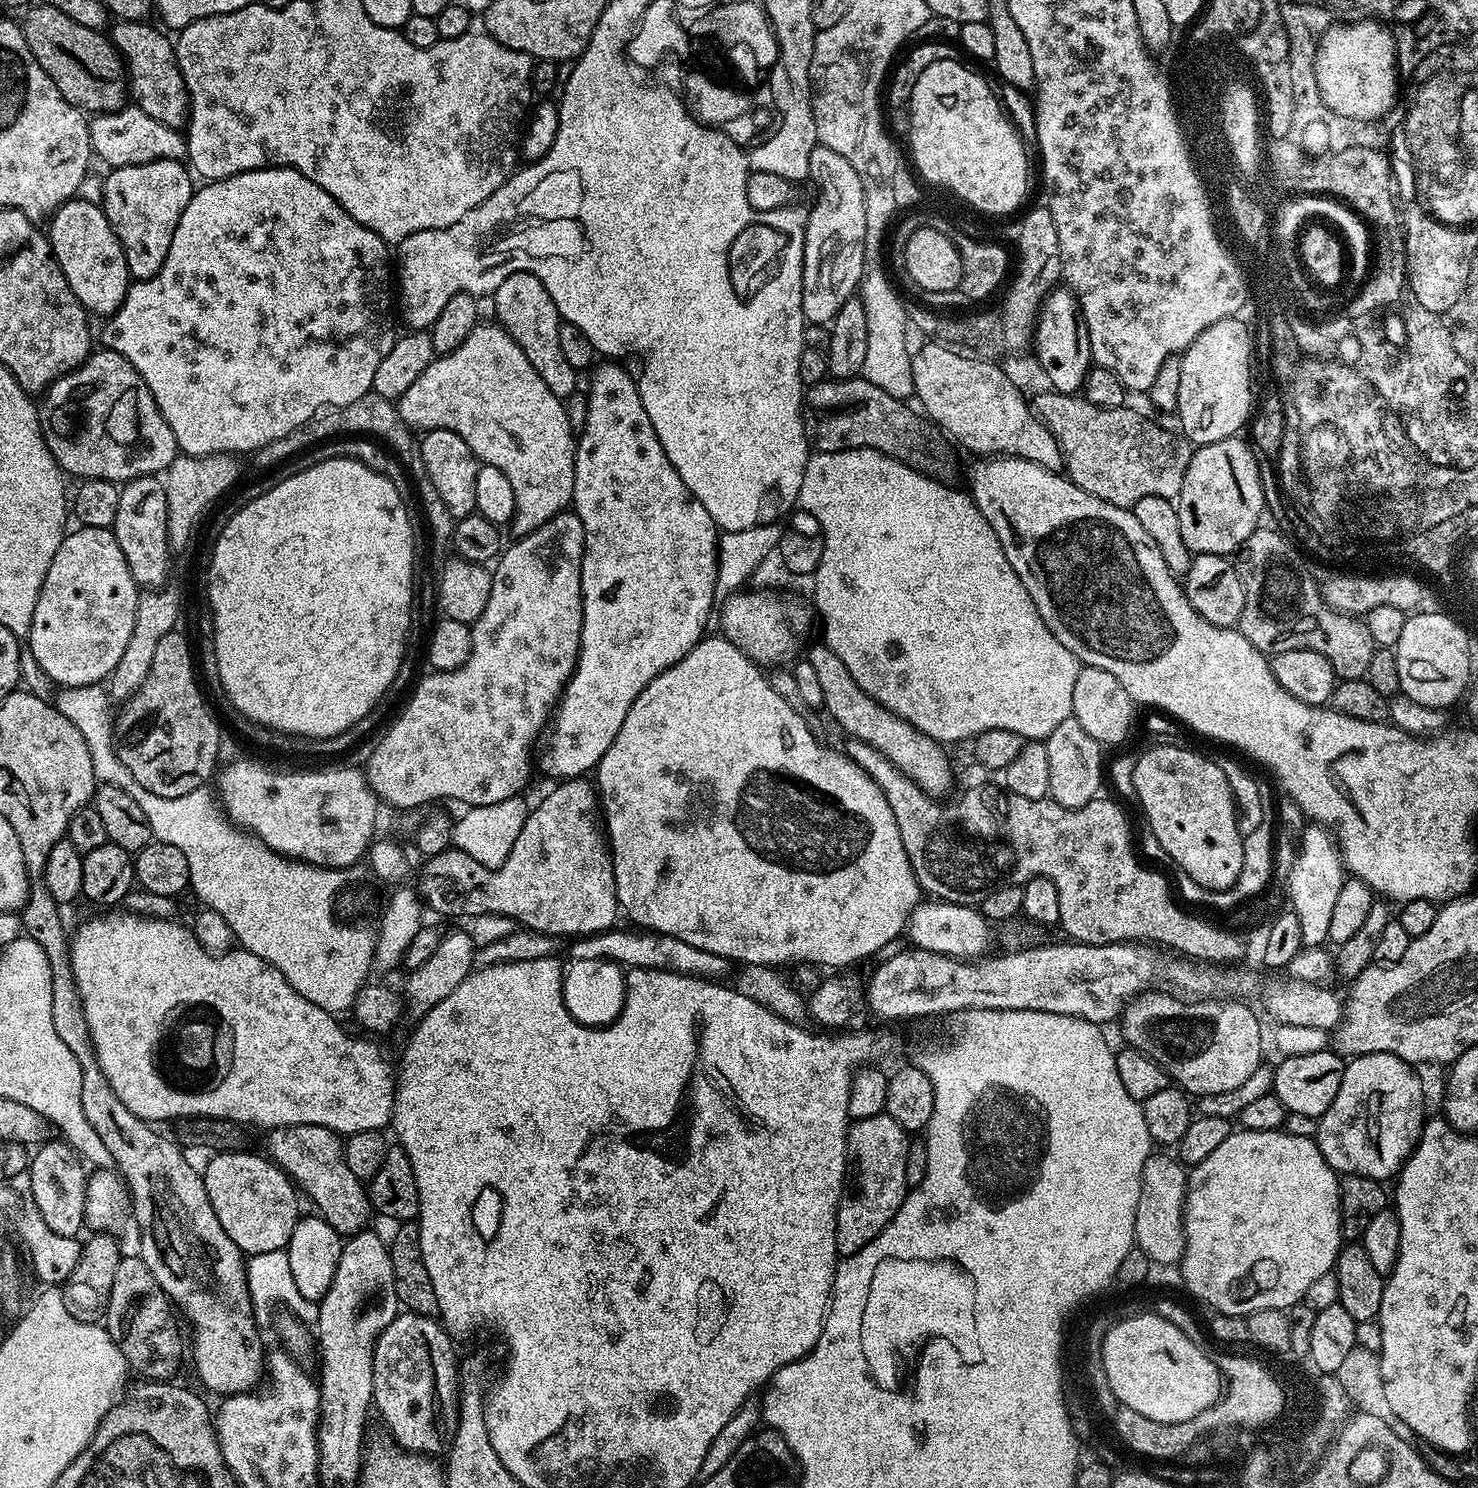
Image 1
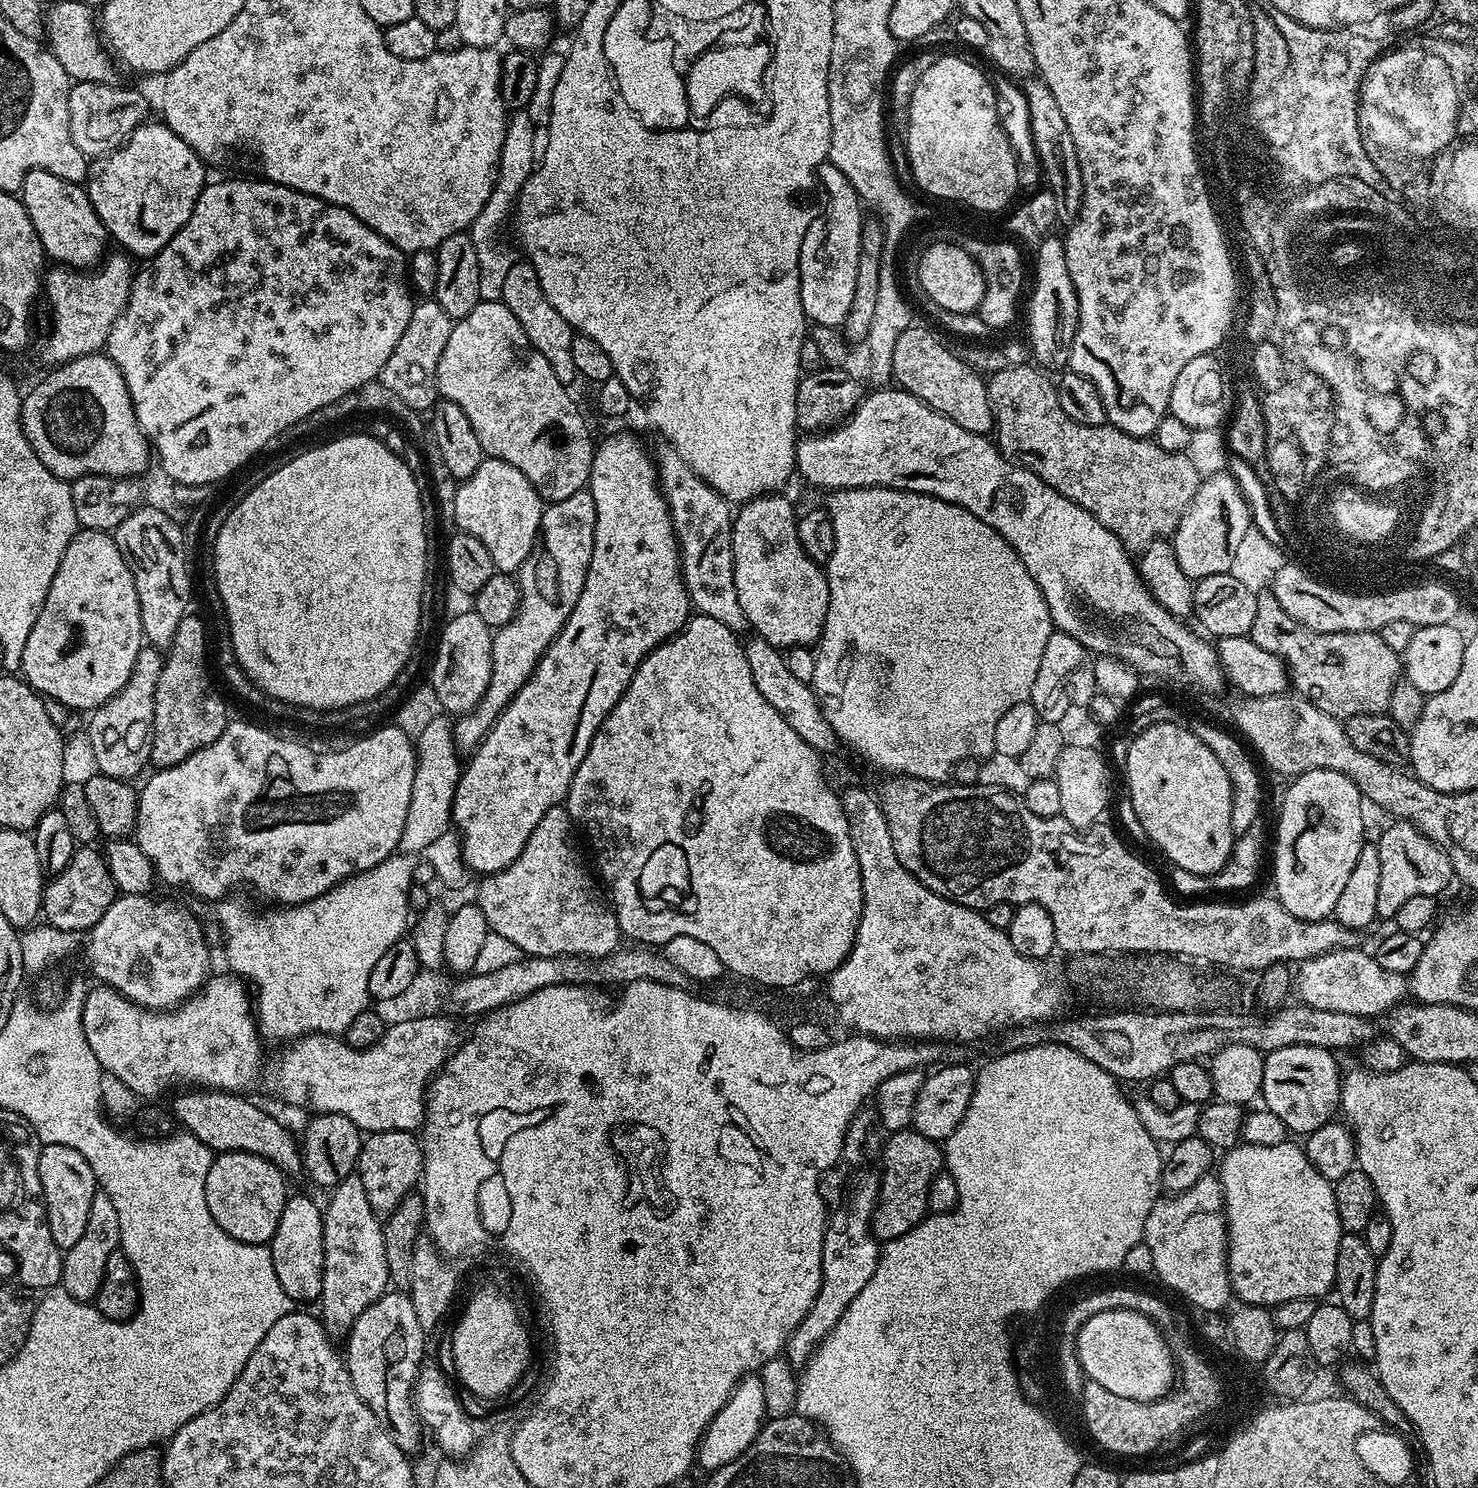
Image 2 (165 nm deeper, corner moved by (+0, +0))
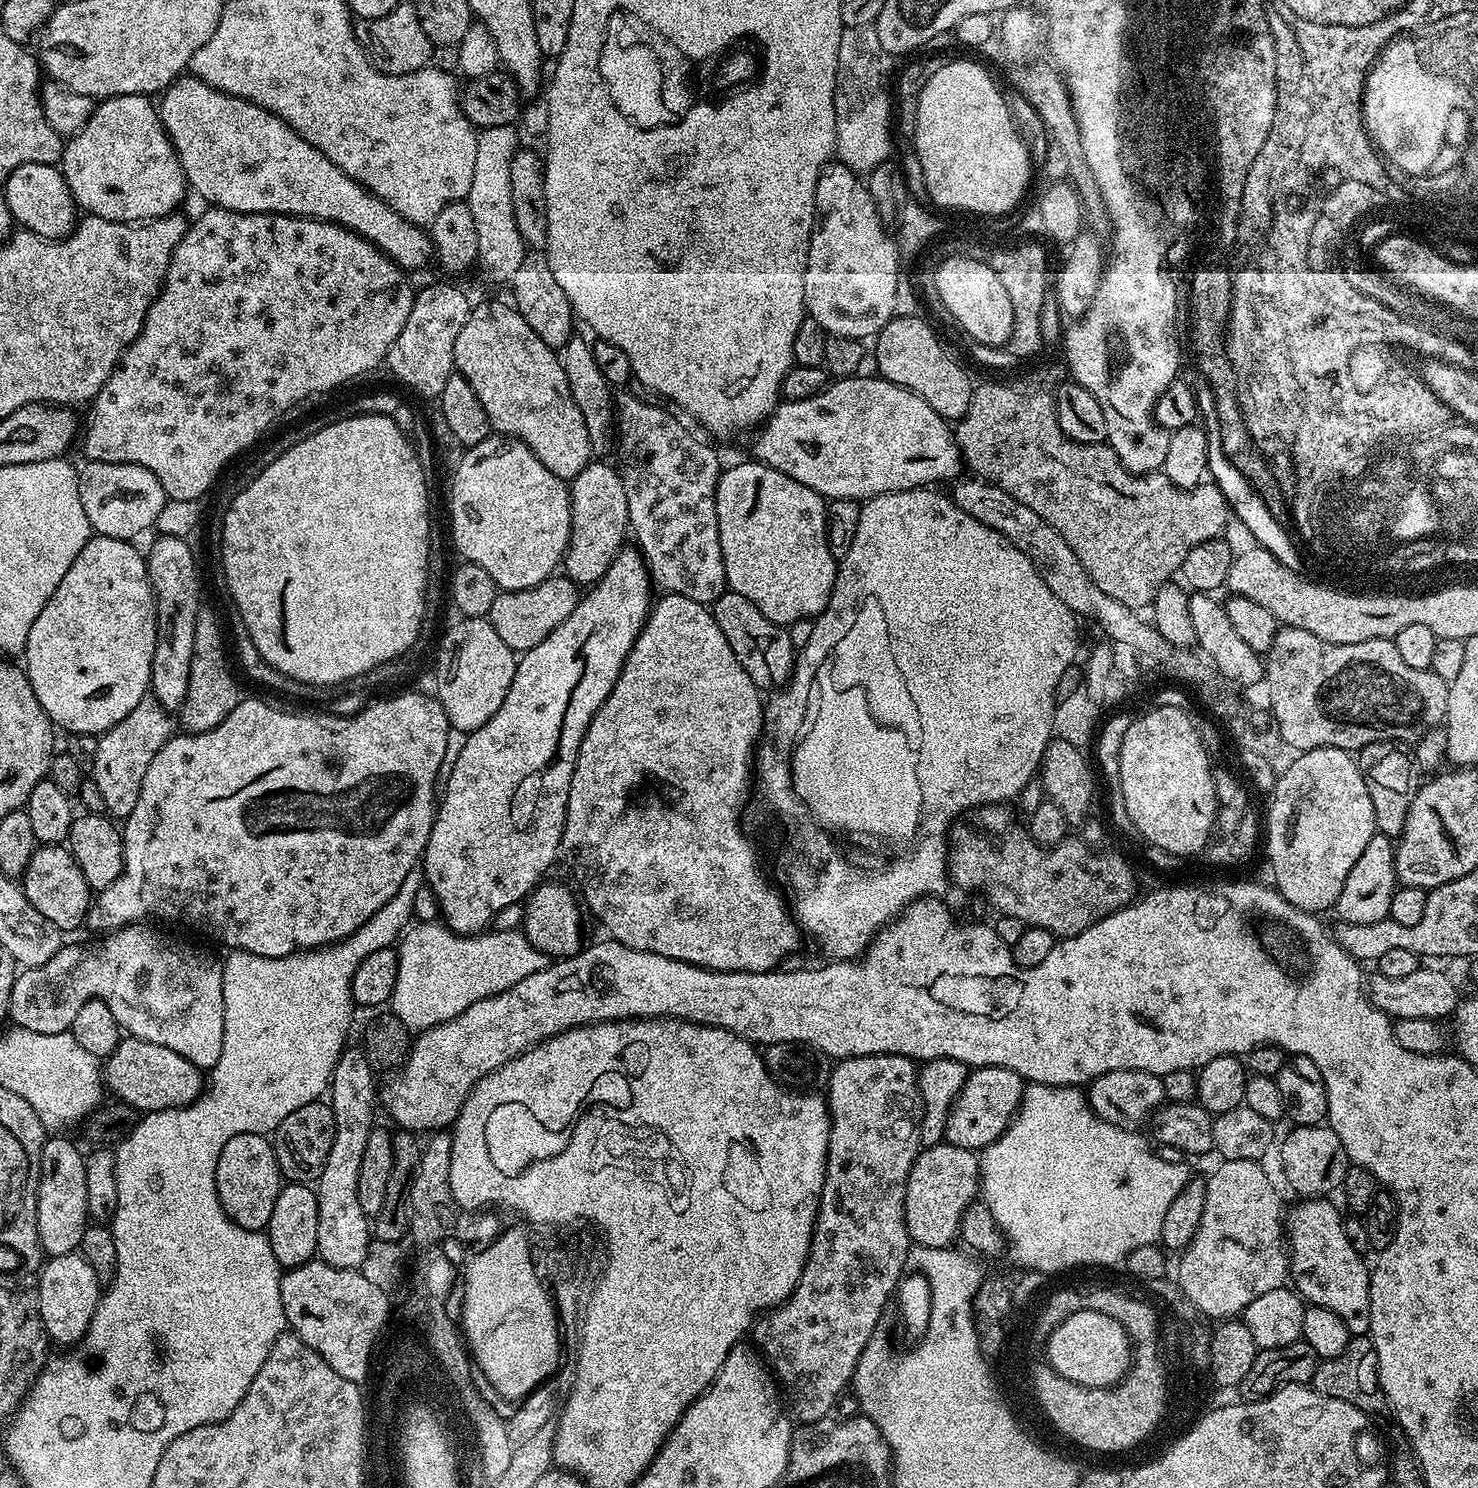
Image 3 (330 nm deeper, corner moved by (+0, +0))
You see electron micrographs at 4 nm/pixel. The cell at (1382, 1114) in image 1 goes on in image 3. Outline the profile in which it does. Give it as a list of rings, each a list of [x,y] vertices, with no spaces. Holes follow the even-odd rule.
[[[1301,1124],[1280,1144],[1280,1168],[1300,1198],[1324,1198],[1341,1187],[1350,1161],[1338,1134],[1324,1124]]]

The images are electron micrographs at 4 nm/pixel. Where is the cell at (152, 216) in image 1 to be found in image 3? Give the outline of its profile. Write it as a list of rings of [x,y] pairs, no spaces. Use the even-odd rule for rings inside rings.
[[[126,94],[125,96],[109,96],[101,99],[99,103],[93,107],[92,113],[88,121],[82,126],[82,130],[78,130],[74,136],[67,137],[64,152],[60,155],[60,163],[58,165],[61,174],[64,176],[66,186],[70,190],[70,194],[76,199],[77,209],[83,210],[87,215],[97,216],[98,218],[106,218],[114,222],[122,222],[123,224],[131,224],[133,222],[143,222],[146,220],[157,220],[159,216],[169,216],[170,213],[177,211],[181,207],[180,203],[184,200],[184,192],[186,193],[186,181],[184,171],[180,165],[180,160],[176,157],[176,151],[168,138],[167,132],[164,130],[164,124],[160,121],[160,113],[157,105],[152,104],[147,95],[139,96],[138,94]]]

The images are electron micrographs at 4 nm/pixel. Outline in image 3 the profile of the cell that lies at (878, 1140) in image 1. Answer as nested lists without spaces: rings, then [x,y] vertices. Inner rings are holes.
[[[947,1142],[939,1144],[929,1144],[921,1147],[920,1153],[914,1158],[914,1166],[910,1166],[910,1178],[906,1178],[906,1230],[908,1231],[908,1239],[913,1245],[921,1248],[947,1248],[960,1235],[960,1223],[963,1216],[967,1212],[967,1208],[978,1200],[980,1191],[980,1157],[973,1149],[963,1148],[962,1146],[954,1146]]]

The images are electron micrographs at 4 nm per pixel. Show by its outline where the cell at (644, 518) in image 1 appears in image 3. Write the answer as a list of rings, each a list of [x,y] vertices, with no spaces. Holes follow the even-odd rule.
[[[632,546],[621,548],[620,553],[613,558],[610,570],[606,570],[604,577],[581,595],[578,606],[574,606],[574,614],[570,614],[570,618],[566,618],[566,622],[562,622],[562,626],[558,626],[558,630],[554,630],[554,634],[547,636],[543,642],[538,642],[538,646],[534,646],[534,650],[523,653],[517,659],[514,682],[510,682],[510,690],[506,690],[506,698],[502,702],[502,706],[498,706],[498,714],[494,714],[494,718],[490,718],[490,722],[486,722],[486,726],[468,733],[466,746],[458,754],[458,760],[454,762],[453,770],[446,778],[448,789],[445,792],[443,789],[442,795],[439,797],[436,820],[432,824],[428,845],[422,857],[422,876],[427,887],[431,888],[433,894],[437,896],[439,915],[442,917],[443,923],[458,935],[474,936],[483,933],[495,921],[496,915],[502,910],[506,910],[506,906],[521,903],[525,898],[531,896],[537,884],[547,877],[544,875],[551,870],[556,856],[558,860],[561,855],[560,839],[564,833],[564,823],[566,822],[570,782],[574,778],[574,766],[578,758],[578,750],[582,746],[582,738],[586,734],[594,714],[598,714],[602,702],[606,702],[610,690],[614,690],[614,682],[618,682],[622,666],[626,662],[638,634],[643,630],[644,623],[648,621],[648,614],[654,603],[652,588],[654,589],[654,581],[643,555]]]

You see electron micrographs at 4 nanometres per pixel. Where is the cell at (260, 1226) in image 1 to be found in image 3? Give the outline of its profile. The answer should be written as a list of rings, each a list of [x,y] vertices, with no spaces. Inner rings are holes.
[[[247,1132],[238,1134],[238,1138],[230,1138],[230,1142],[222,1146],[222,1154],[218,1154],[216,1189],[226,1214],[235,1224],[251,1232],[267,1229],[281,1187],[276,1151],[268,1136]]]

